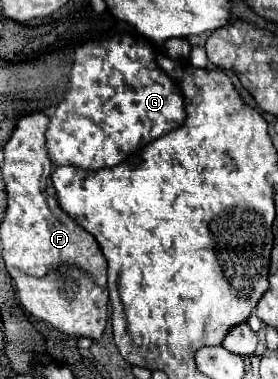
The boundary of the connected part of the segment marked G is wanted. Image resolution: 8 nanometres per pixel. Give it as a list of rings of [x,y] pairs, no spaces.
[[[120,35],[100,43],[86,43],[76,49],[76,59],[70,77],[70,89],[56,113],[50,117],[46,131],[46,147],[54,165],[78,165],[82,169],[100,169],[122,163],[132,151],[144,147],[152,139],[164,135],[172,127],[180,127],[184,121],[184,103],[180,103],[180,91],[172,87],[172,79],[156,67],[152,43],[146,39],[134,39]]]

